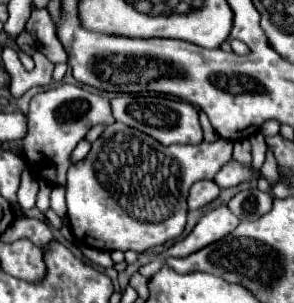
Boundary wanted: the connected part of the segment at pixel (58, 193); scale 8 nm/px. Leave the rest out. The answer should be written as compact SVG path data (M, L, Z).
M54 185L54 187L52 187L52 195L50 195L50 207L52 207L60 217L66 217L66 201L64 201L64 193L66 193L64 187Z

